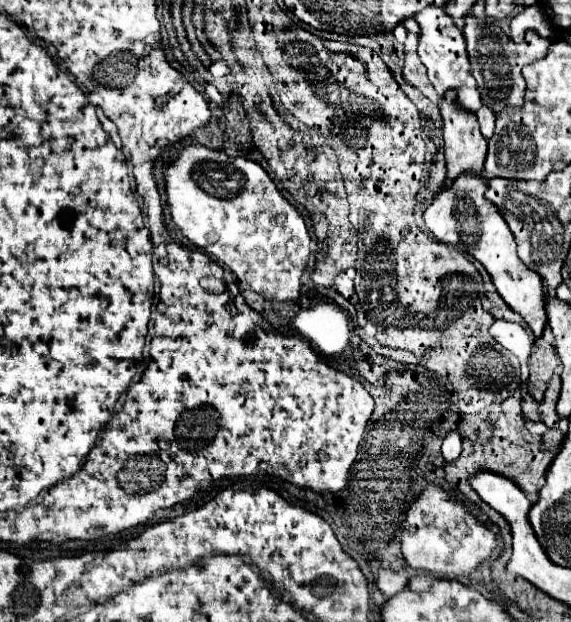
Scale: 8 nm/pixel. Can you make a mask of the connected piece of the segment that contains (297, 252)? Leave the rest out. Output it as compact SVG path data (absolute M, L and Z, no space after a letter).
M191 145L171 163L165 173L165 183L173 223L197 249L209 255L223 269L229 269L241 283L247 283L265 299L299 303L301 277L311 257L313 239L301 209L281 195L275 181L259 163L247 157L229 157L223 151L211 151L203 145Z

